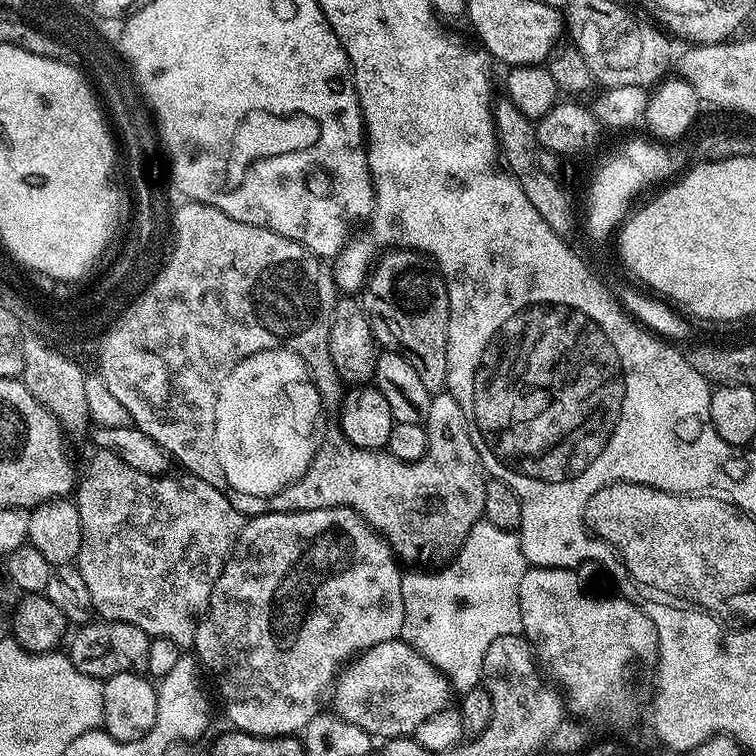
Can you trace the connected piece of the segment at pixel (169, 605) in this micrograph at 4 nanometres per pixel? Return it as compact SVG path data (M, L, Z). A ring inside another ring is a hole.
M96 450L92 456L92 461L88 464L88 469L82 472L78 483L74 489L74 503L78 510L78 518L82 518L82 546L76 555L76 568L85 582L88 591L88 599L101 621L117 620L128 625L134 625L146 633L150 638L164 638L172 640L182 650L193 647L195 632L198 624L203 620L205 612L208 610L208 603L211 598L211 591L218 576L222 574L223 566L228 560L228 556L235 546L240 531L246 521L244 513L238 511L234 506L230 506L227 496L219 492L214 486L210 486L204 480L195 478L189 479L189 484L183 484L180 480L171 480L168 474L151 476L144 474L142 470L134 470L134 466L126 466L122 458L118 458L114 453L107 450Z

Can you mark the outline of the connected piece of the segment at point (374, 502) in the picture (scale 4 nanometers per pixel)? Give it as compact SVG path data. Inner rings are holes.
M444 390L433 395L426 427L428 449L418 462L403 464L398 458L389 456L387 451L360 448L356 452L348 452L348 466L340 480L340 506L353 508L388 541L393 553L405 565L412 564L408 566L428 566L431 560L444 562L455 556L472 527L481 523L486 502L488 480L484 463L468 433L466 414L462 414L462 406L458 406L451 392Z

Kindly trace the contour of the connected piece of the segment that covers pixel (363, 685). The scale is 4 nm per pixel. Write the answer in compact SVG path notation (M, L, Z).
M397 638L387 640L370 650L366 650L340 674L334 686L336 705L334 711L337 716L354 722L354 726L362 726L362 730L369 732L373 738L395 738L397 736L411 737L430 718L430 714L438 714L438 710L449 707L448 700L454 695L454 689L448 677L434 667L422 653L411 648L407 640Z

